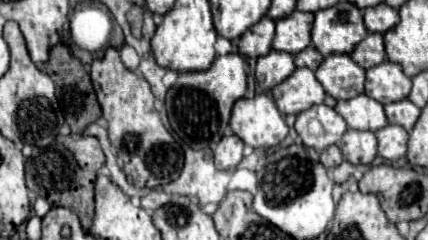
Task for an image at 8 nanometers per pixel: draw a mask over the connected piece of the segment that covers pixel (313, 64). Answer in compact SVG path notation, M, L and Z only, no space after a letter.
M308 46L306 50L302 50L300 54L296 54L294 56L294 62L296 62L296 66L300 68L300 66L306 66L306 68L310 68L310 70L316 70L320 64L322 64L322 54L314 48L314 46Z

